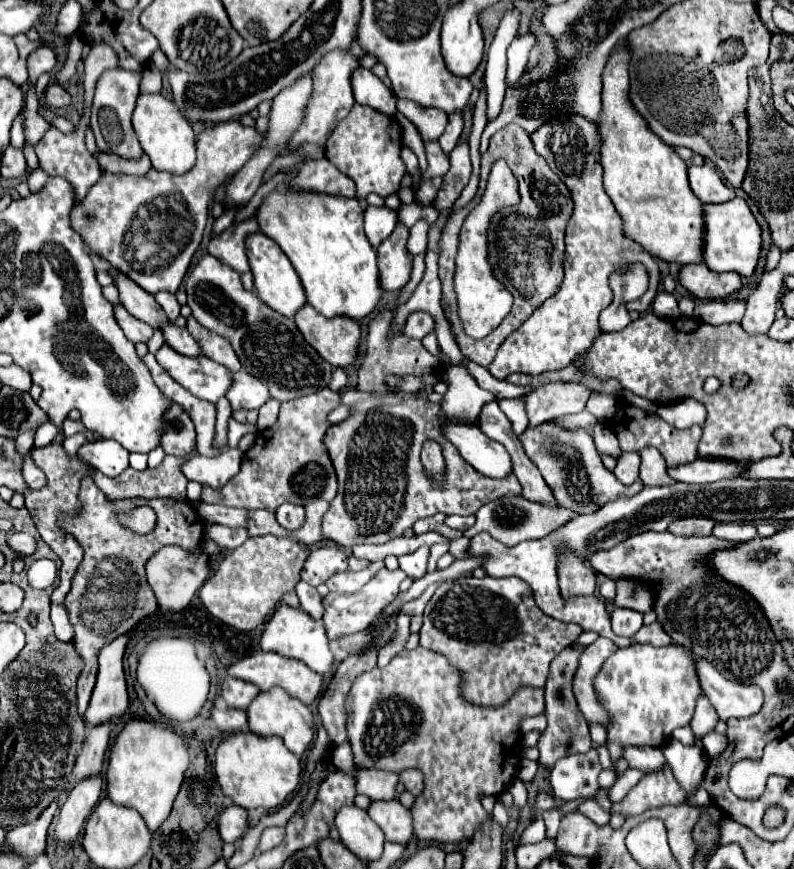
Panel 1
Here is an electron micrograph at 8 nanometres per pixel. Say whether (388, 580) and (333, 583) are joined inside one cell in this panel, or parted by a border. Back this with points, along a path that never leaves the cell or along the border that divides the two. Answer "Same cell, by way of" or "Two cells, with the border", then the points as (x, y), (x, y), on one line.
Two cells, with the border (328, 592), (355, 593), (356, 591), (360, 591), (360, 589), (364, 588), (364, 585), (366, 585), (366, 583), (368, 583), (368, 581), (384, 566)

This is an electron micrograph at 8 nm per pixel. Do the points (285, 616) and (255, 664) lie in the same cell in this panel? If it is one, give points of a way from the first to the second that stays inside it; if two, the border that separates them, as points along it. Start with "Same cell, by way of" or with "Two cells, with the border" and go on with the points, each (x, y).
Two cells, with the border (261, 650), (274, 652), (275, 654), (282, 655), (282, 657), (302, 662), (312, 671), (323, 676)

